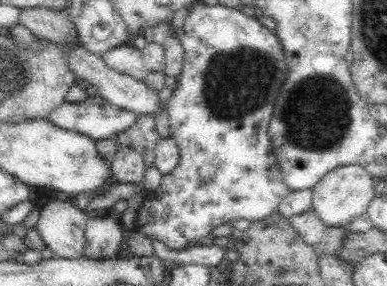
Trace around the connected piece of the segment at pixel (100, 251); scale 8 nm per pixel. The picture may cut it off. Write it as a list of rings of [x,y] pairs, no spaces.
[[[89,216],[84,230],[85,246],[82,256],[85,258],[119,258],[121,242],[126,237],[120,220],[112,217]]]

